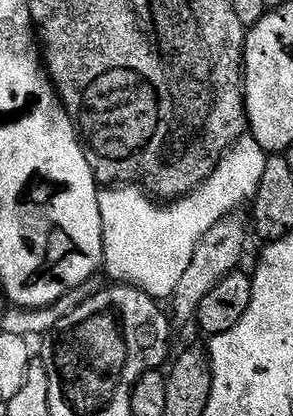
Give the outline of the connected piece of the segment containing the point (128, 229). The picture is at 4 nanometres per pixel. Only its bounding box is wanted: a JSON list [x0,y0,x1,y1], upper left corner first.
[98,136,267,299]

